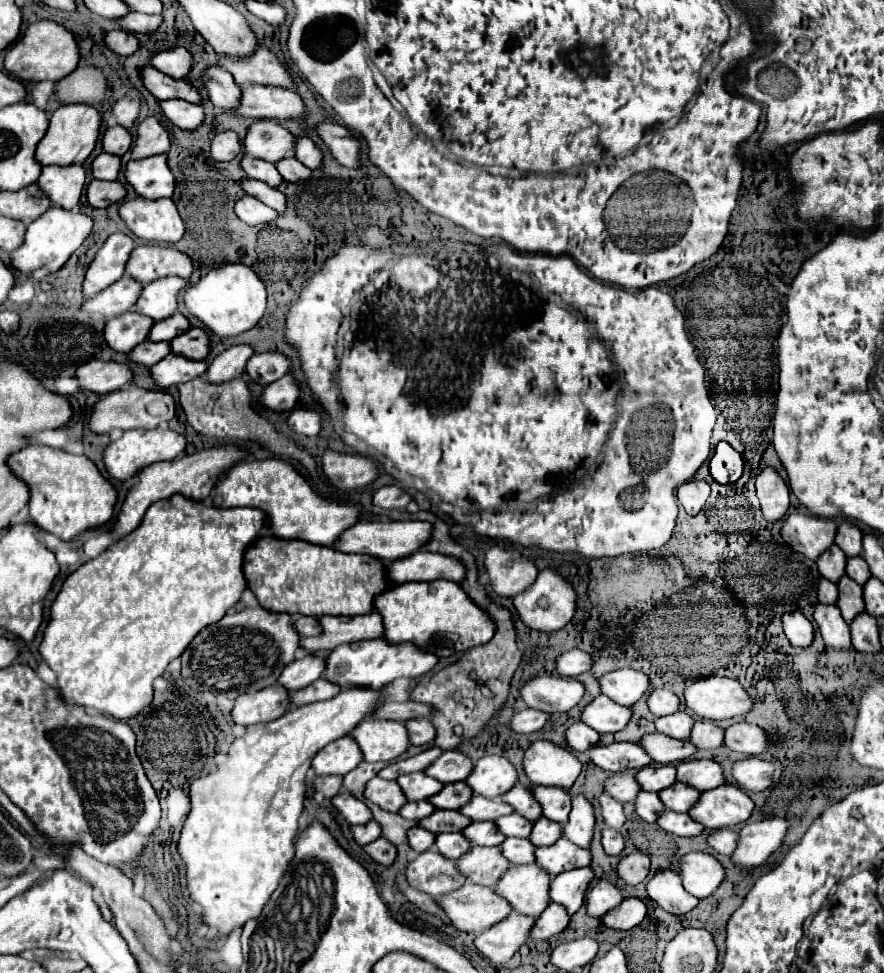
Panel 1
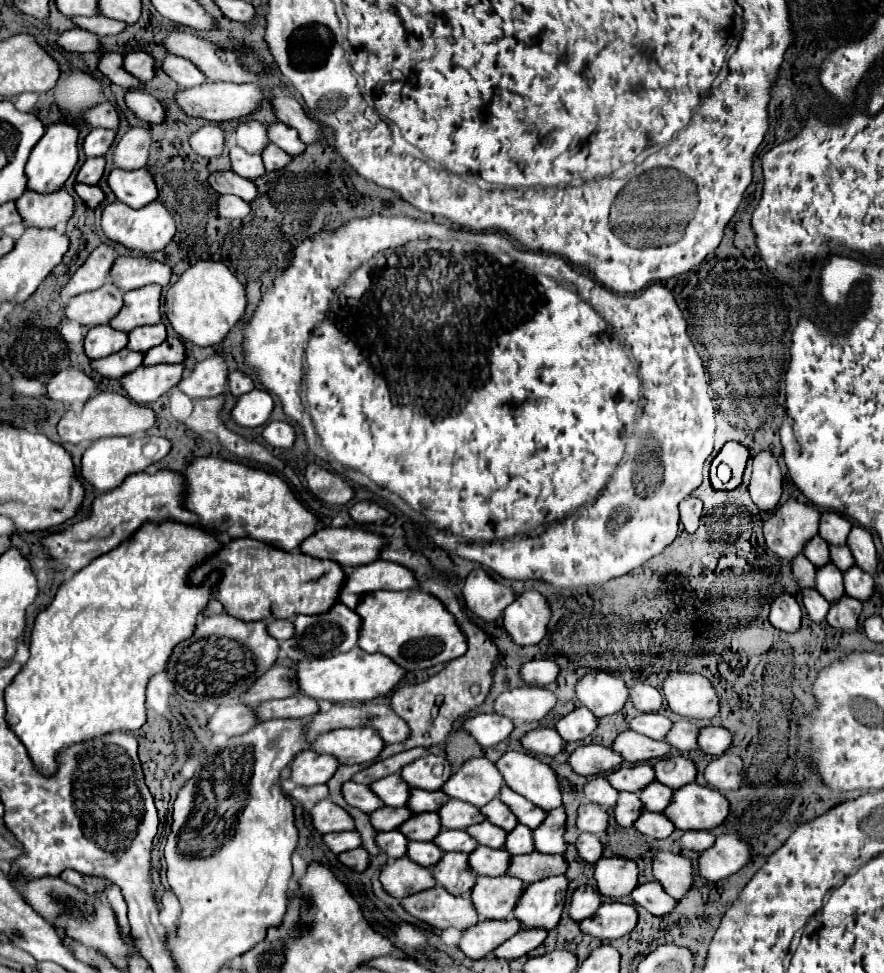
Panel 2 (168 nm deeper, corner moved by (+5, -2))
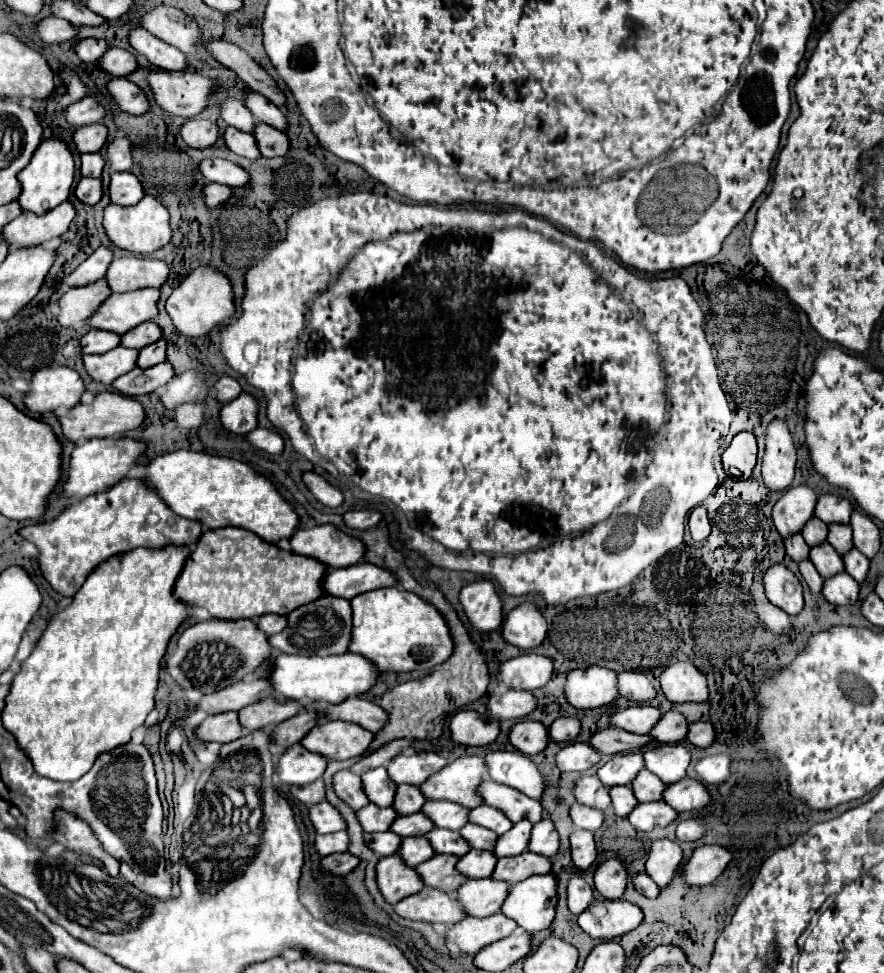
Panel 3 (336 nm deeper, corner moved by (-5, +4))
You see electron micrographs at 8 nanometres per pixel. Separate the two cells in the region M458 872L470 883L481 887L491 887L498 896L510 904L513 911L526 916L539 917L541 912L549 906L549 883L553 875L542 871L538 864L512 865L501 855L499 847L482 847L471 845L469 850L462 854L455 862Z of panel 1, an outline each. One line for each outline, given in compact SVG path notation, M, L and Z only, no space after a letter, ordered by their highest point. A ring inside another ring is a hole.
M471 845L469 850L462 854L455 862L458 872L470 883L481 887L497 885L502 873L512 864L501 855L499 847L482 847Z
M536 863L512 865L502 873L494 891L510 904L513 911L539 917L549 906L549 883L553 877Z

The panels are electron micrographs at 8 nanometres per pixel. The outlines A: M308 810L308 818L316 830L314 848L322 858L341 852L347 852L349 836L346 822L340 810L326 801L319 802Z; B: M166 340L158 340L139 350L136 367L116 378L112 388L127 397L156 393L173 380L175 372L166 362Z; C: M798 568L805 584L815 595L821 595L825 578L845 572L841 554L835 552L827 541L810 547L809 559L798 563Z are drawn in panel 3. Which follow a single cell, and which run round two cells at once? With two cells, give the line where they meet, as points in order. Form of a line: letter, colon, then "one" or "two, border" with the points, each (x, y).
A: two, border (345, 831), (341, 829), (332, 833), (316, 835)
B: two, border (164, 361), (145, 368), (136, 367)
C: two, border (808, 559), (815, 568), (824, 578)

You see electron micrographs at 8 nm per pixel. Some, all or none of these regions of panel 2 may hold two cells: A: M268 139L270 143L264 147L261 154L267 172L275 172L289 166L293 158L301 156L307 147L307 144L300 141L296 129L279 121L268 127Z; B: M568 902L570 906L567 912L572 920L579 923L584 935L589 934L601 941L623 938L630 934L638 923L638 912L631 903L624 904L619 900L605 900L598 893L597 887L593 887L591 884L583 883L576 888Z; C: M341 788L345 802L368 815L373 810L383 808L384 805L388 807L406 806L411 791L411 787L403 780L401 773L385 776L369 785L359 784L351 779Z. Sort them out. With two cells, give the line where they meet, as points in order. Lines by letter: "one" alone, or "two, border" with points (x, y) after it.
A: two, border (270, 143), (283, 149), (292, 159)
B: two, border (604, 899), (591, 915), (585, 917), (579, 923)
C: two, border (369, 785), (377, 795), (384, 804)

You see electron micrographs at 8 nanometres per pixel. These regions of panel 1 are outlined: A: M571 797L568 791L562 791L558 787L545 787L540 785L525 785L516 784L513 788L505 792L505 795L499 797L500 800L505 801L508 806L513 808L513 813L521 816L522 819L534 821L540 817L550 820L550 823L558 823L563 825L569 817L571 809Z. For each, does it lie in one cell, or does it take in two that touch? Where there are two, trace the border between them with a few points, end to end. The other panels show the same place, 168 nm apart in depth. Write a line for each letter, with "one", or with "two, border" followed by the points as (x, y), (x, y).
A: two, border (528, 786), (529, 793), (540, 808), (541, 816)

